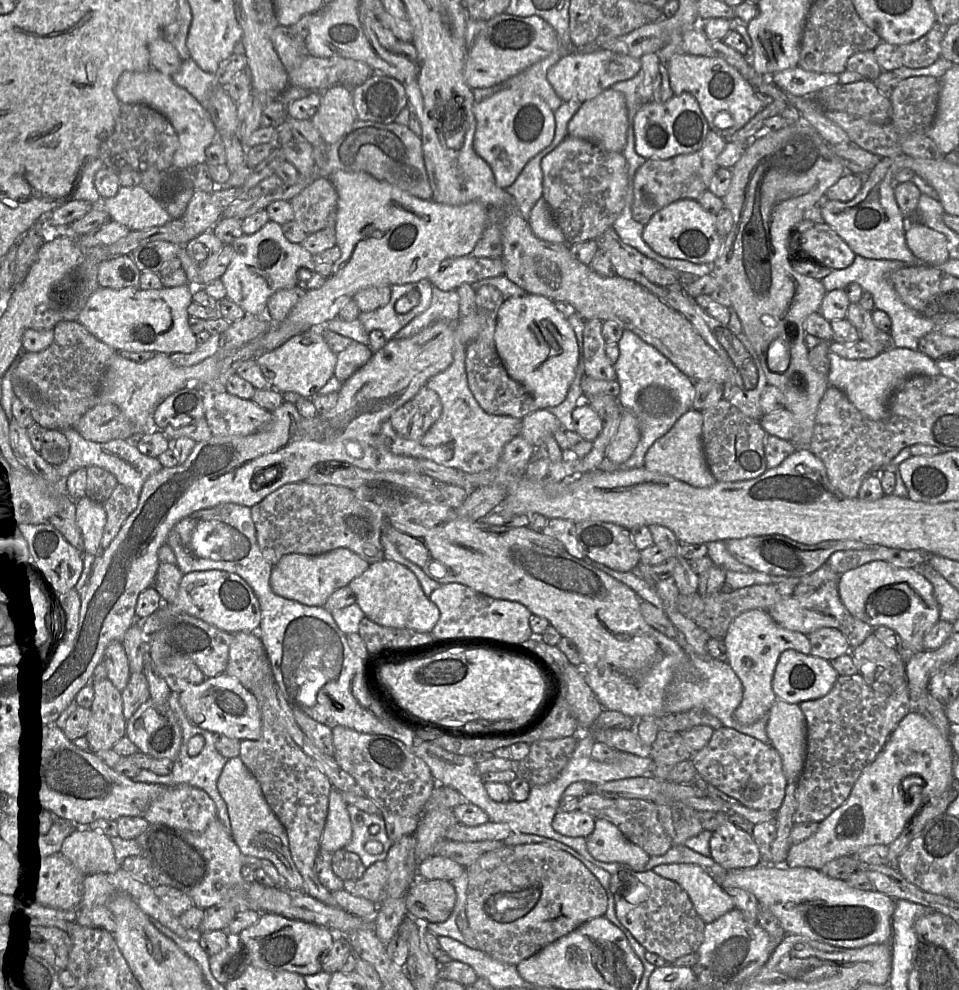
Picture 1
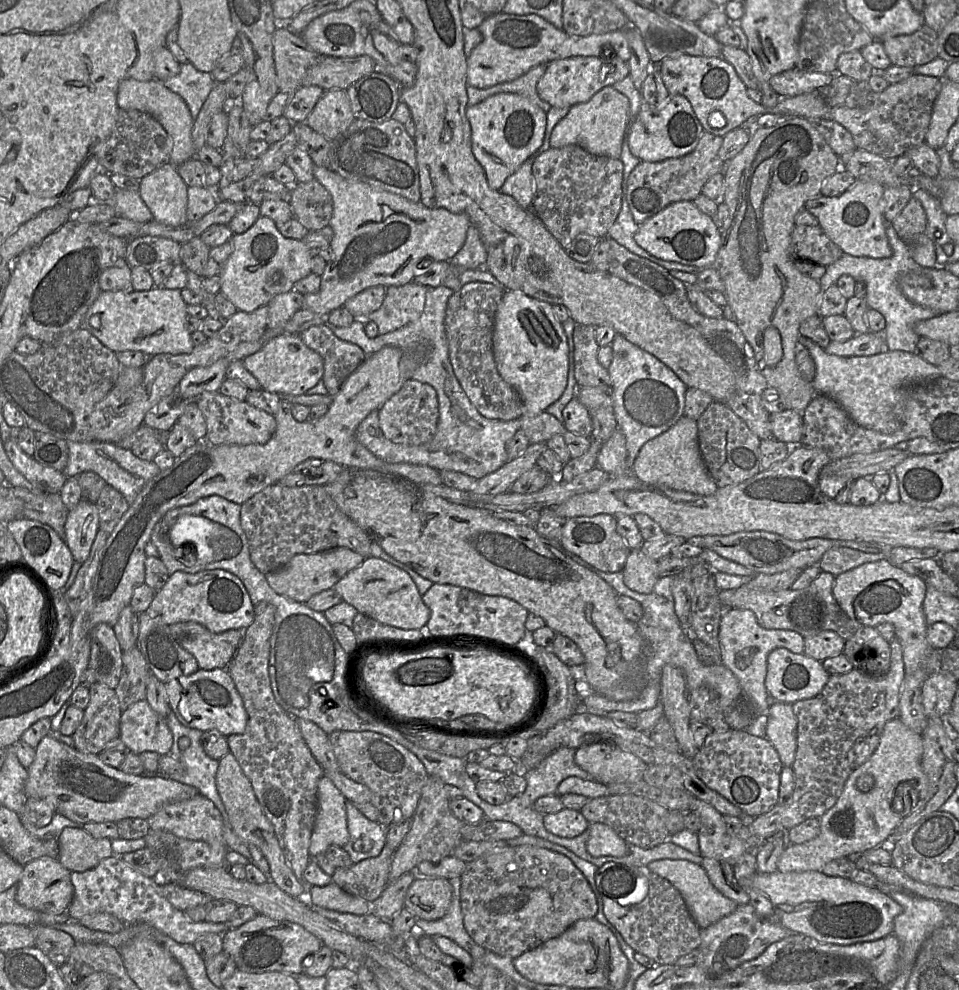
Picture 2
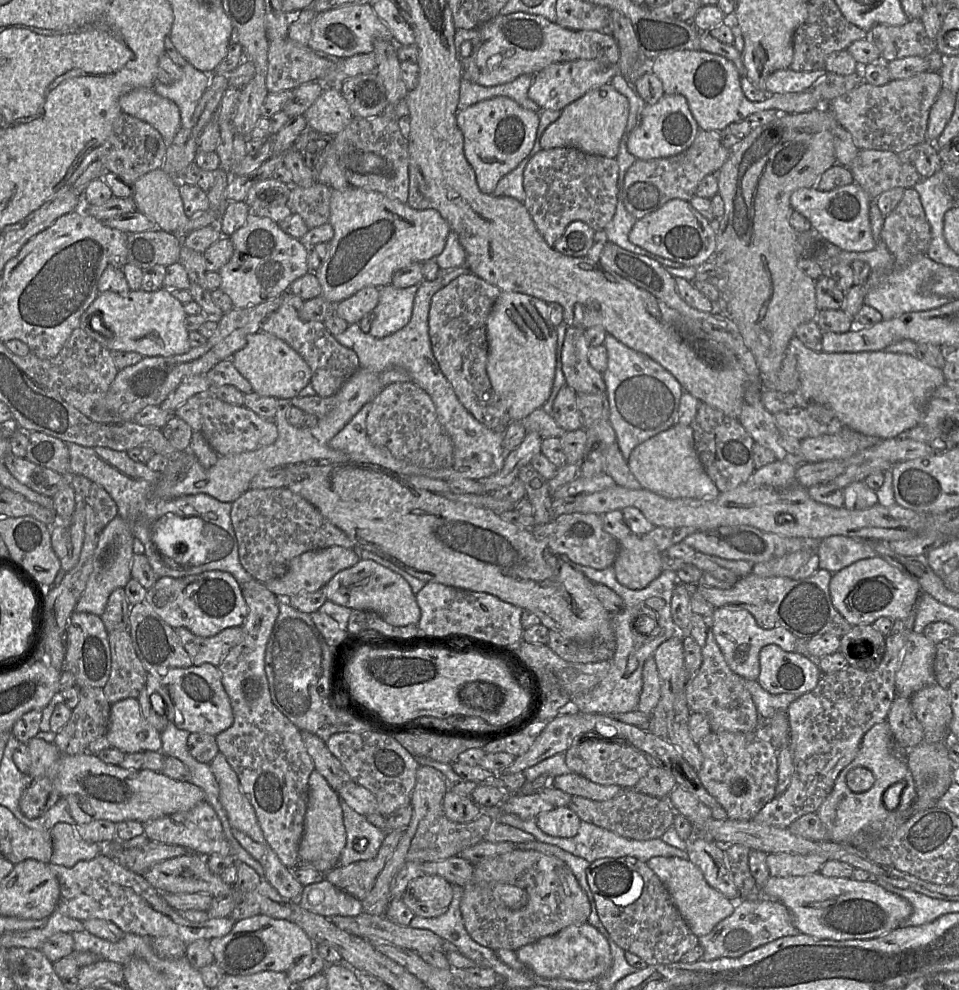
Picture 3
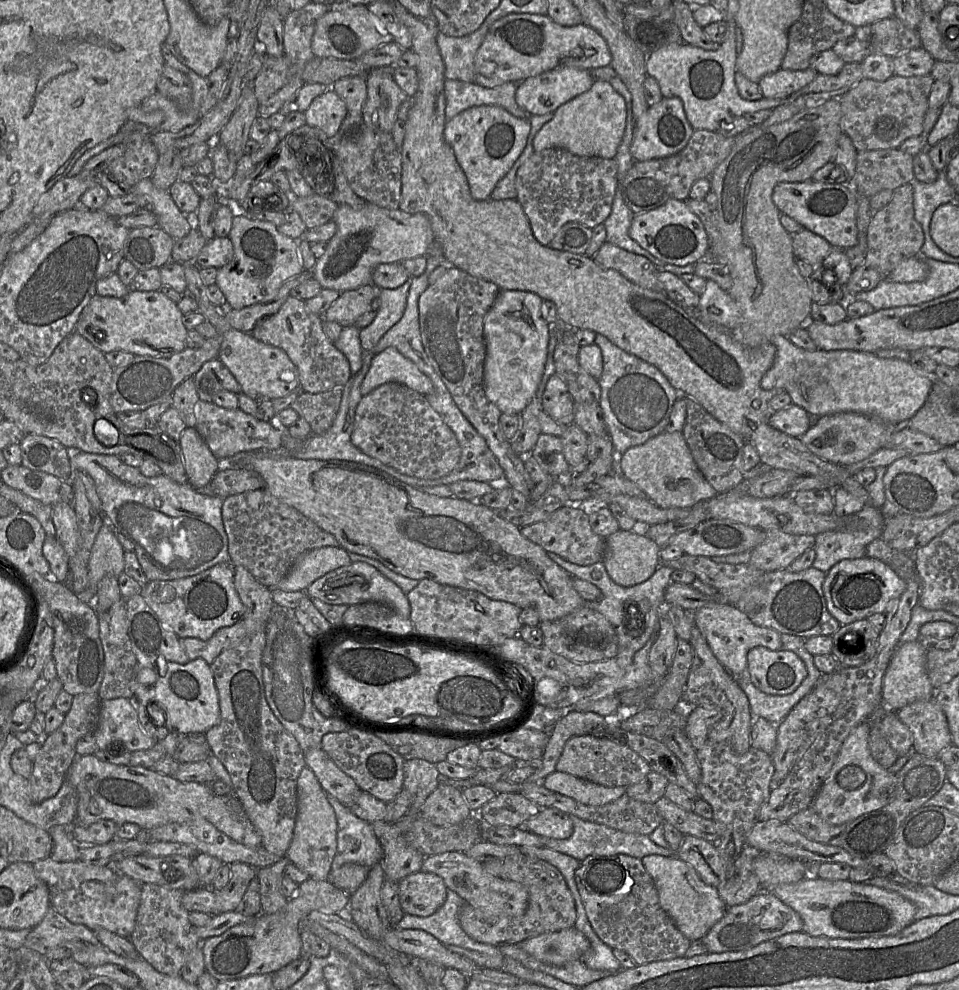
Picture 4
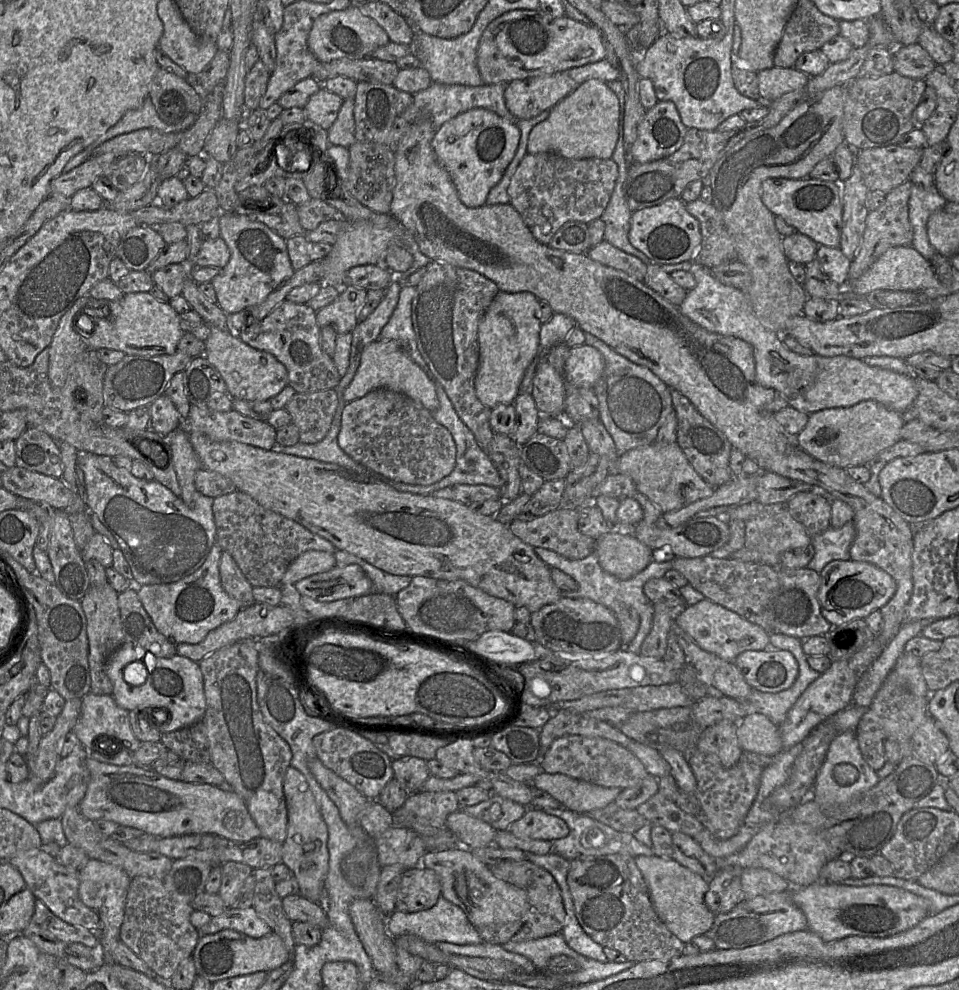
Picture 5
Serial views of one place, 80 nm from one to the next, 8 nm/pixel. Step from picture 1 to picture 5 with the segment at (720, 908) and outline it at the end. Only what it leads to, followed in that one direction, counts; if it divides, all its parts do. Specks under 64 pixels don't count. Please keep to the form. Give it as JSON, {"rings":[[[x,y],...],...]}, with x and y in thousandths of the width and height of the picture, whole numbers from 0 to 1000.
{"rings":[[[664,865],[661,868],[676,895],[681,917],[698,940],[712,953],[737,943],[746,929],[746,924],[734,911],[734,905],[739,899],[738,891],[703,868],[686,865]]]}

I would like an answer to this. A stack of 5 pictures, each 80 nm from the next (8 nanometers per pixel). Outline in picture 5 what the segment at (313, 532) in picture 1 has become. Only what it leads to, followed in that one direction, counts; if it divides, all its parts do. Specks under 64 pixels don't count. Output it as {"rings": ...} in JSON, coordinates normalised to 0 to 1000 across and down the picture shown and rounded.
{"rings":[[[244,496],[223,503],[221,515],[227,551],[241,561],[264,593],[291,593],[300,572],[317,558],[332,556],[349,560],[351,557],[341,544],[274,513],[254,497]]]}

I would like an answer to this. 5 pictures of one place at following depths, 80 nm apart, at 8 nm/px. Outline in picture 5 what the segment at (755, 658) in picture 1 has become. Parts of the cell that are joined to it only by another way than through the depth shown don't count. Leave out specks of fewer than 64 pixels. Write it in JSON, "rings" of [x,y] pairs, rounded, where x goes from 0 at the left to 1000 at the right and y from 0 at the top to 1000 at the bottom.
{"rings":[[[737,604],[714,613],[704,625],[704,630],[714,637],[733,657],[764,669],[779,657],[812,657],[803,653],[803,640],[789,630]]]}

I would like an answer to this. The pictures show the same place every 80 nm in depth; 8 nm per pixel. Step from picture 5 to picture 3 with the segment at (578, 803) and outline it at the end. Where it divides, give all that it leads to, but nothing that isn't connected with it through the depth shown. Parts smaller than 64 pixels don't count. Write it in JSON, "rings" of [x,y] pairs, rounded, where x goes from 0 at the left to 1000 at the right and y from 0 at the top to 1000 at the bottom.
{"rings":[[[596,780],[578,785],[574,789],[574,794],[595,804],[604,804],[620,809],[638,807],[650,798],[650,796],[643,793],[619,791]]]}

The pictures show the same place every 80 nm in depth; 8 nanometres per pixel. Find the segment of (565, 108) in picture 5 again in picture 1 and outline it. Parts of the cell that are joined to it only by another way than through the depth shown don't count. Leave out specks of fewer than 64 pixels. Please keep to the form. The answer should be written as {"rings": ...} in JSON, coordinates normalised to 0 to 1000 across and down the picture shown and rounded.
{"rings":[[[634,89],[618,100],[608,103],[591,126],[591,138],[615,142],[632,153],[649,155],[656,129],[656,118],[650,95]]]}

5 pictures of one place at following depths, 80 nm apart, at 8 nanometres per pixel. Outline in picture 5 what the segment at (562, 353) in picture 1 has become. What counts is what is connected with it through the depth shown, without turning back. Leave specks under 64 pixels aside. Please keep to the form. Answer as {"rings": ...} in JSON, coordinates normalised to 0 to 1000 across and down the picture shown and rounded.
{"rings":[[[519,294],[501,323],[495,396],[501,406],[512,413],[521,408],[535,408],[547,375],[562,356],[562,336],[565,328],[559,320],[562,305],[553,295]]]}

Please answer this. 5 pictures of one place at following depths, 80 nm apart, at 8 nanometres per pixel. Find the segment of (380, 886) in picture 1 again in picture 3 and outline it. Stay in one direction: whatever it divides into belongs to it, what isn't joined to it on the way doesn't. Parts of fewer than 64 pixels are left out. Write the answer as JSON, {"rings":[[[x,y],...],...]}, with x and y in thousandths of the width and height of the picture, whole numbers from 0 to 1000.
{"rings":[[[400,839],[401,847],[390,867],[371,870],[361,875],[350,875],[339,883],[339,888],[371,907],[381,908],[420,845],[421,839]]]}

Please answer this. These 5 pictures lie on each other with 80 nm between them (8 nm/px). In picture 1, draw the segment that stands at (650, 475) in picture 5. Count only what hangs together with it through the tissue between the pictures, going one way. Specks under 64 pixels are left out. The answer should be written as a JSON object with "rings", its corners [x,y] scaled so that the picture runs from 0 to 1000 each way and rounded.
{"rings":[[[721,413],[712,418],[702,431],[685,443],[673,459],[672,473],[679,477],[700,481],[723,492],[735,493],[748,486],[737,471],[732,449],[733,417]]]}

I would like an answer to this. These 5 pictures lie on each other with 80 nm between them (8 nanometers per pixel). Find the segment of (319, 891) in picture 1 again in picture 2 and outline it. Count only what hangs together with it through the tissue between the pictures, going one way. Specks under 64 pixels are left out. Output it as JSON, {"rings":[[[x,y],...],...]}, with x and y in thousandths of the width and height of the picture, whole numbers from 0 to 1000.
{"rings":[[[272,607],[265,611],[265,626],[253,636],[250,651],[236,675],[253,707],[259,722],[255,738],[252,741],[237,743],[237,748],[240,761],[245,764],[254,782],[261,788],[274,821],[285,833],[302,876],[314,888],[325,868],[322,856],[332,814],[332,791],[338,784],[338,778],[320,755],[309,727],[288,709],[284,699],[279,674],[281,647],[286,625],[287,613],[284,610]]]}

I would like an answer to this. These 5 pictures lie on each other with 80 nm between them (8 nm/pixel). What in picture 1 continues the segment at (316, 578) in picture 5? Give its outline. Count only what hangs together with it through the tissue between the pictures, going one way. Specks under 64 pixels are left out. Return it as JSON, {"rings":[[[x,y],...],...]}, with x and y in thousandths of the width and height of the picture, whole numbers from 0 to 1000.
{"rings":[[[398,566],[386,570],[363,593],[369,598],[370,609],[380,621],[396,631],[449,638],[458,626],[457,613],[442,600],[433,580],[411,567]]]}

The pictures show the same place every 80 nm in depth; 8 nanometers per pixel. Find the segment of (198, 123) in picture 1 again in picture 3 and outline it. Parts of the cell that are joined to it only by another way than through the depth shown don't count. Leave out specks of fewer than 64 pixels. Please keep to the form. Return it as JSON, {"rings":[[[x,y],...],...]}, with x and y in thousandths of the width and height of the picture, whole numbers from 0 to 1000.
{"rings":[[[158,89],[140,90],[124,100],[127,114],[156,125],[178,146],[188,130],[188,112],[178,101],[165,96]]]}

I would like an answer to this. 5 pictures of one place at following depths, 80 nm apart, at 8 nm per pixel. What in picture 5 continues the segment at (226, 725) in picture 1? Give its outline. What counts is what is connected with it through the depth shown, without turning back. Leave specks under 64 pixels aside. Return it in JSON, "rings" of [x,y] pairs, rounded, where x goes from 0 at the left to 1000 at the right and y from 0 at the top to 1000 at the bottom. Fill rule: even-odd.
{"rings":[[[129,647],[129,649],[112,665],[109,669],[111,681],[118,691],[116,703],[121,711],[135,719],[139,717],[155,718],[156,727],[165,733],[164,735],[169,740],[184,738],[209,729],[214,722],[215,706],[213,701],[212,682],[206,669],[187,661],[177,665],[161,664],[157,658],[153,658],[152,664],[147,667],[151,659],[151,656],[144,651],[137,647]],[[142,668],[147,669],[149,676],[152,677],[145,678],[143,683],[139,682],[138,685],[133,683],[132,673],[142,670]]]}

